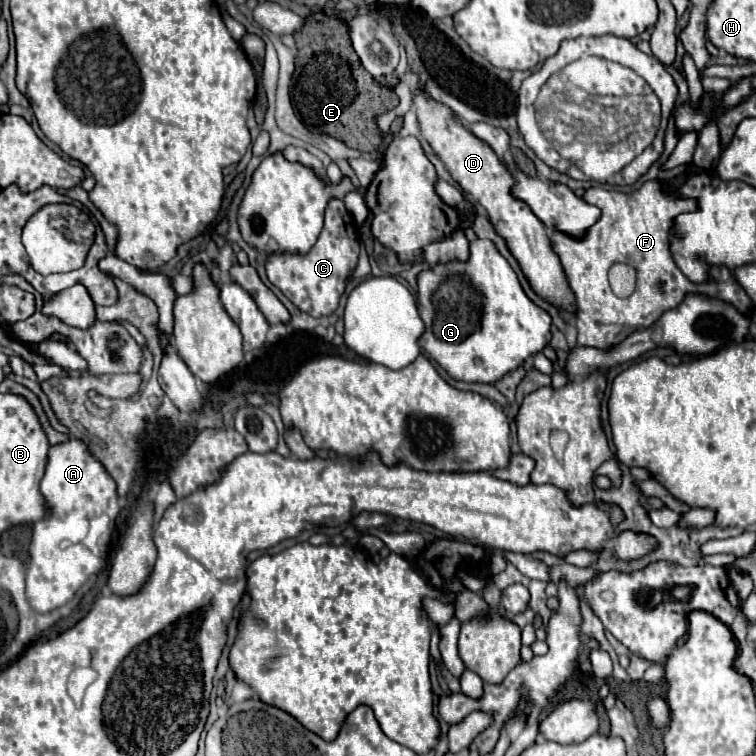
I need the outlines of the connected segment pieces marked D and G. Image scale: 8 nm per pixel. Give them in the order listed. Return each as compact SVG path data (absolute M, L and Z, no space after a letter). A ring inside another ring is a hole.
M420 81L416 83L412 93L414 93L414 107L418 113L418 123L424 139L430 143L434 153L444 161L452 179L466 193L470 193L476 203L480 203L488 211L496 233L504 237L510 253L522 267L532 289L538 295L546 297L550 303L566 305L568 311L574 311L574 293L568 287L560 259L550 247L546 227L542 225L542 221L538 221L538 217L534 217L532 209L524 201L518 201L518 197L514 197L512 193L514 173L510 173L510 167L498 161L498 155L490 149L490 145L486 145L486 141L482 141L480 137L474 137L474 133L470 133L470 129L464 127L462 121L458 121L458 117L454 117L454 113L450 113L450 109L442 105L442 101L434 99L422 87Z
M476 239L470 243L470 259L466 263L446 263L446 265L434 265L430 271L424 271L418 275L418 303L420 303L420 315L426 323L426 333L422 335L420 339L420 345L422 349L426 349L426 353L436 359L454 379L460 379L460 381L466 381L466 383L472 383L472 381L478 381L478 383L496 383L500 377L504 377L508 371L514 371L516 367L520 367L528 357L540 353L552 339L552 333L550 333L550 325L552 325L552 317L548 311L544 311L542 307L538 307L534 301L530 301L526 297L526 293L522 291L522 285L514 273L514 269L510 267L510 263L498 253L498 249L494 247L492 241L486 241L486 239ZM472 293L478 295L478 301L472 297Z

